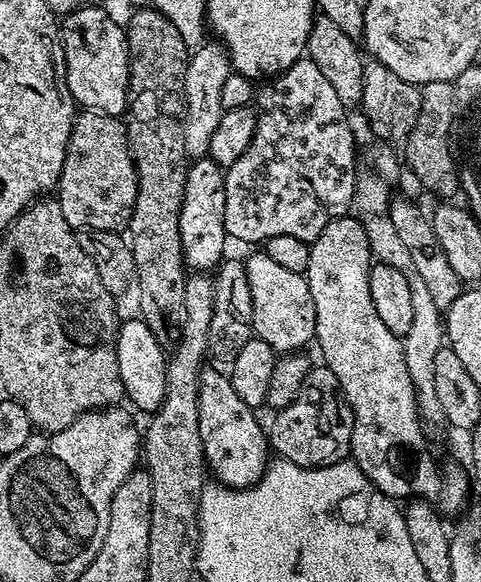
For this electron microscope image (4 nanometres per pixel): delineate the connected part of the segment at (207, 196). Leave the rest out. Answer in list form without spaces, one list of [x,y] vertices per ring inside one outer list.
[[[207,156],[195,159],[188,167],[182,208],[178,216],[178,232],[182,240],[184,265],[189,271],[215,271],[225,257],[226,180],[224,171],[225,167]]]

